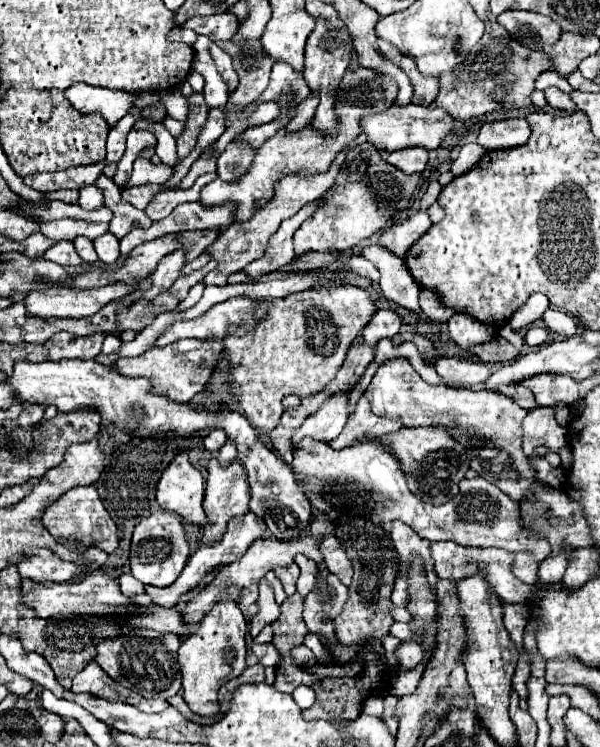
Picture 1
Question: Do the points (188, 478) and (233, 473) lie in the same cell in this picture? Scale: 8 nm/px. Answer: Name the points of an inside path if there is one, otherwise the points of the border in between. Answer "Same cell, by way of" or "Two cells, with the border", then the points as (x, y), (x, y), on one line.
Two cells, with the border (200, 529), (204, 526), (204, 523), (206, 523), (206, 516), (203, 510), (206, 480), (205, 473)

